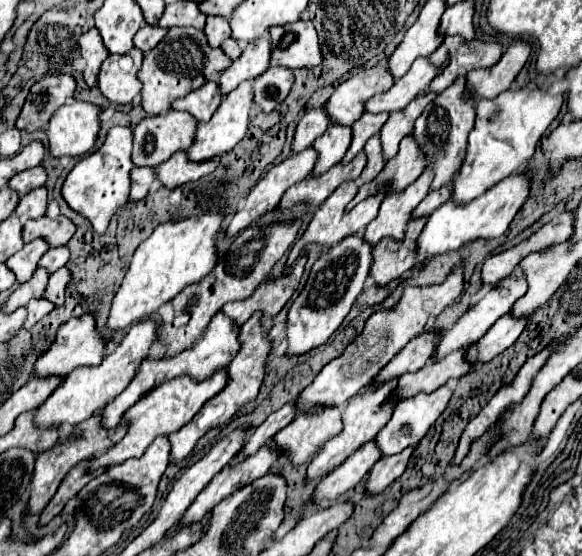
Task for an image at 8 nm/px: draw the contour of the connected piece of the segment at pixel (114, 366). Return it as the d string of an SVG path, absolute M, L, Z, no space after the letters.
M150 318L144 322L138 322L136 326L130 328L130 332L124 336L120 346L102 360L100 366L94 366L94 368L80 366L80 368L72 370L68 374L68 378L64 380L64 384L60 384L54 390L54 394L36 410L34 422L40 428L52 428L52 426L60 428L62 424L76 426L76 424L88 420L94 412L102 410L108 402L112 402L128 386L128 382L132 382L142 360L146 360L152 342L158 340L158 330L160 330L160 326Z

